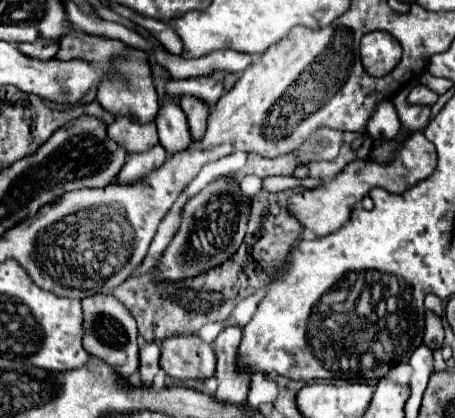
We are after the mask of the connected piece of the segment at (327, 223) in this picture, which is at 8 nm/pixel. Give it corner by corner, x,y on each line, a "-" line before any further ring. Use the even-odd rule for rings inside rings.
413,133
409,139
405,139
401,151
397,153
397,157
387,163
387,165
379,165
373,163
371,159
363,159
363,161
353,161
349,163
337,177
333,177
329,183
323,183
317,189
311,191
301,191
289,197
287,203
287,211
309,231
313,231
317,237
323,235
331,235
333,231
337,231
339,227
343,227
343,223
347,223
353,207
373,189
373,187
381,187
393,195
397,193
405,193
405,189
409,189
413,183
429,177
429,173
433,173
437,165
437,153
433,149
433,143
427,141
427,137
423,133

